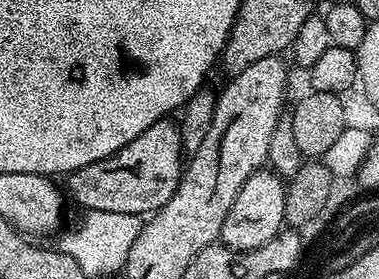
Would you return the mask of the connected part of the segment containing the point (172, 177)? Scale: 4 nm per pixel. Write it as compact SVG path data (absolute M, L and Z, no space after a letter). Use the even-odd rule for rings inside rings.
M171 118L159 119L146 133L138 133L130 145L118 149L102 161L82 165L82 169L69 171L66 176L66 195L85 212L105 211L147 217L157 211L178 189L182 174L182 148L180 128Z

